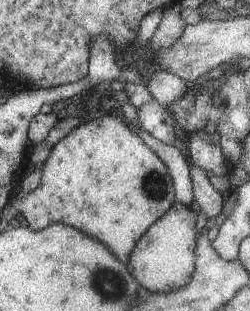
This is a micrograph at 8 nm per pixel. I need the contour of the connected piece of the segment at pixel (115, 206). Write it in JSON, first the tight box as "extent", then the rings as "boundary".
{"extent":[19,114,173,266],"boundary":[[[104,114],[80,123],[52,146],[48,158],[39,165],[42,175],[38,186],[29,194],[19,194],[20,214],[28,227],[40,231],[51,223],[61,223],[78,228],[80,232],[86,232],[86,236],[106,244],[124,266],[140,236],[172,206],[173,180],[170,180],[164,162],[118,116]]]}

